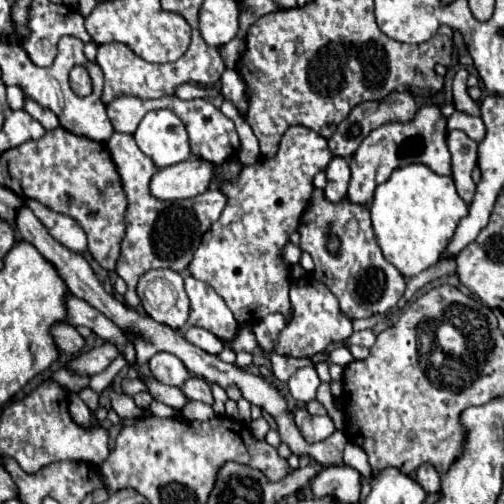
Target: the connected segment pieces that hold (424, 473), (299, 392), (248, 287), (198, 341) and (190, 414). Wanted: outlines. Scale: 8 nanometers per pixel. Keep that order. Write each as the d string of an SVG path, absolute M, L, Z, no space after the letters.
M421 464L419 466L419 470L417 470L417 482L425 488L427 494L439 492L439 488L441 488L439 474L437 474L437 470L431 464Z
M307 366L307 368L299 368L291 380L289 380L289 390L291 390L291 396L299 402L311 402L315 398L315 392L319 388L321 380L315 372L313 366Z
M291 126L283 134L279 152L273 158L261 158L251 166L243 166L235 180L221 184L221 192L227 198L227 206L221 218L203 236L187 270L193 278L209 284L225 300L239 324L255 324L257 320L273 312L283 314L285 322L291 320L293 306L289 302L289 266L279 260L279 252L283 250L283 244L289 242L289 234L299 226L299 216L305 212L307 200L315 190L315 174L325 170L331 158L333 154L321 134L305 126Z
M189 326L185 332L185 338L195 344L197 348L203 348L205 352L211 354L219 354L223 350L223 344L219 344L219 338L211 332L207 332L205 328L197 328L197 326Z
M191 400L183 410L181 414L187 418L187 420L211 420L215 416L213 408L203 404L203 402L197 402L197 400Z

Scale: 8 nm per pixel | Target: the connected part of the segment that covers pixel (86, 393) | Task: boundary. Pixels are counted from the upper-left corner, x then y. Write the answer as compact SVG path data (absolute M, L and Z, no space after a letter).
M83 388L81 392L79 392L79 398L89 406L89 410L97 410L97 406L99 406L99 394L97 392L93 392L91 388Z

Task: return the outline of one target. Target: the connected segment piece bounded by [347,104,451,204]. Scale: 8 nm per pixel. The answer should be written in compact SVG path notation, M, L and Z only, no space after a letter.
M423 104L413 120L409 122L387 122L375 128L357 148L357 152L349 158L351 168L351 184L349 184L349 200L357 204L369 204L373 200L373 192L379 184L387 182L393 170L407 164L425 164L435 174L451 176L451 152L447 146L447 118L441 114L437 104Z

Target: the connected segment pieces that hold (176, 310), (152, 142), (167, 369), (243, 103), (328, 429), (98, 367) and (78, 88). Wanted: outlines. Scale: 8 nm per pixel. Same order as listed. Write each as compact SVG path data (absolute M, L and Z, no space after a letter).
M171 268L147 270L137 282L137 294L141 298L141 306L149 318L155 322L167 324L171 328L185 328L189 318L189 298L183 288L183 276Z
M169 108L147 112L133 136L141 152L149 156L157 168L167 168L191 158L187 130Z
M159 352L149 360L151 376L167 386L183 386L183 382L189 378L187 368L183 368L183 362L177 356L171 356L169 352Z
M225 70L221 76L221 94L223 98L235 102L241 114L247 112L247 86L243 84L241 76L235 70Z
M297 408L293 416L295 416L295 424L299 432L303 434L307 442L325 440L331 436L331 432L335 432L333 420L329 416L311 416L305 408Z
M105 342L103 346L83 354L81 358L73 360L69 364L69 368L73 368L73 372L77 374L87 374L87 376L95 376L99 374L101 370L105 370L117 356L119 356L119 348L113 344L113 342Z
M74 66L69 74L71 90L77 96L89 96L92 92L92 81L89 72L83 66Z

